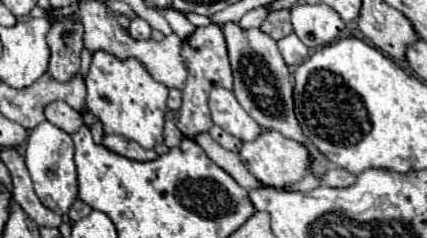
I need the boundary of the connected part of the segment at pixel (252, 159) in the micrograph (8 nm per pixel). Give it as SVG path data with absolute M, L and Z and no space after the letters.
M262 131L254 141L242 145L240 157L258 181L272 187L286 187L302 181L308 173L308 163L312 163L308 149L302 143L296 143L294 139L284 139L280 131Z

